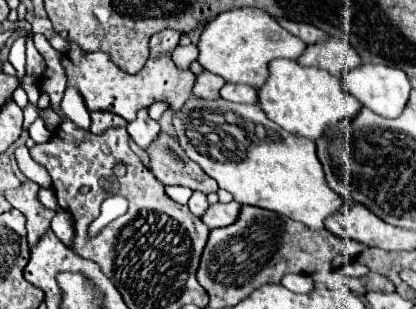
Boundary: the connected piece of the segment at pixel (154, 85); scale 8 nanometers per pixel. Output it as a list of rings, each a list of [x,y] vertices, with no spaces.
[[[67,39],[67,47],[59,51],[59,59],[67,75],[67,85],[77,87],[81,91],[89,111],[113,111],[121,115],[125,121],[133,121],[139,109],[149,107],[157,101],[167,103],[167,107],[175,111],[175,109],[181,109],[181,105],[191,97],[195,75],[191,71],[179,69],[173,63],[171,55],[149,59],[139,73],[129,75],[123,69],[119,69],[107,53],[83,51],[77,43]]]

